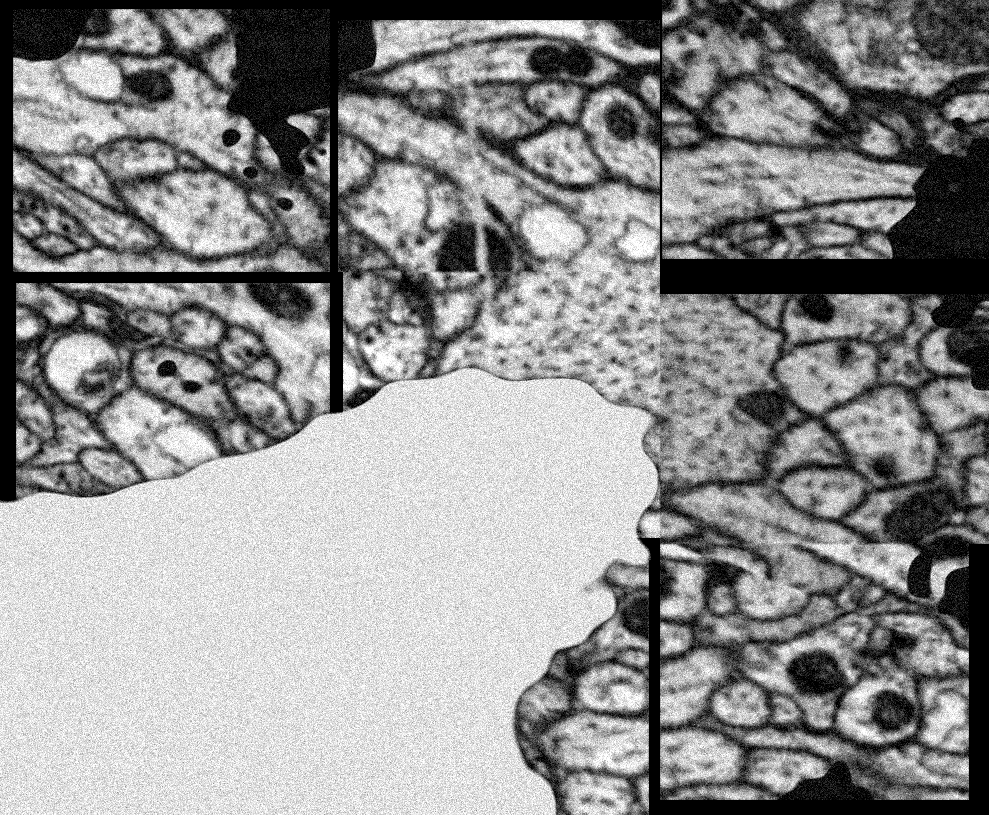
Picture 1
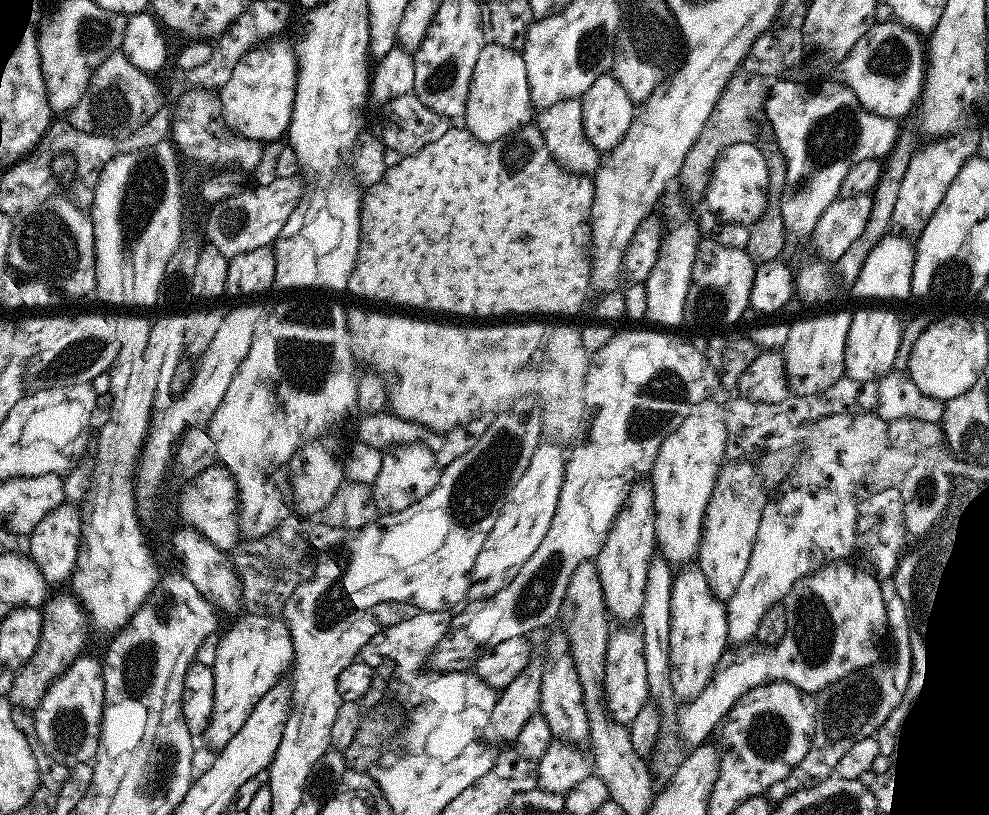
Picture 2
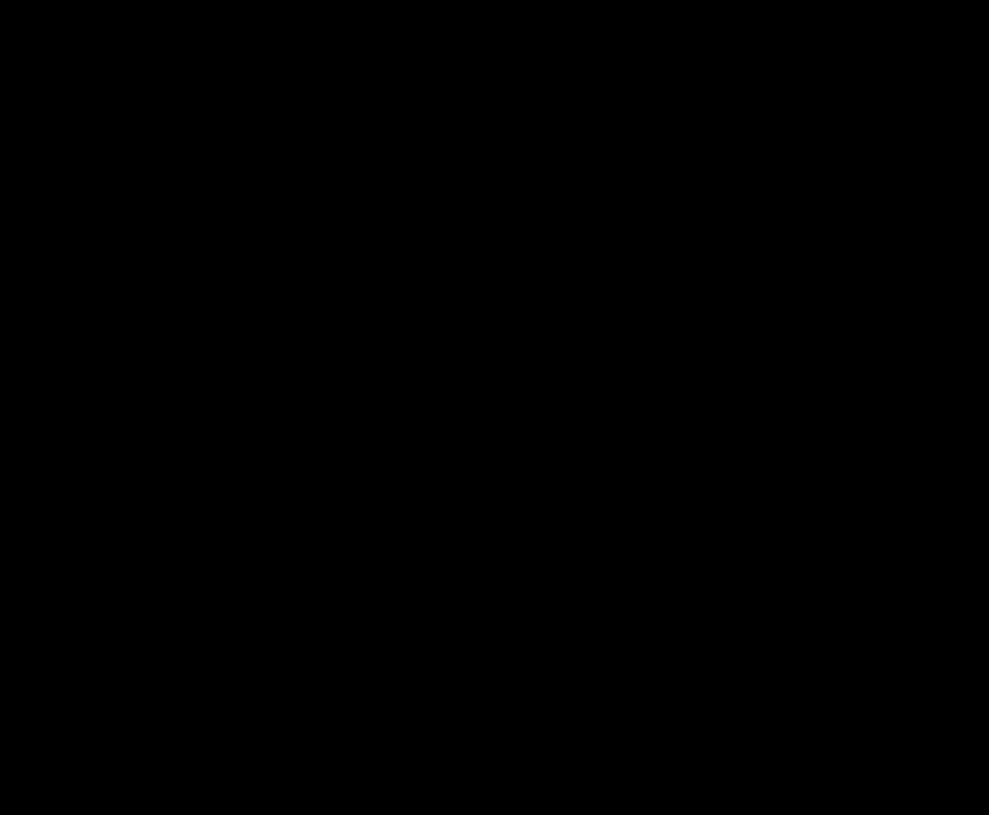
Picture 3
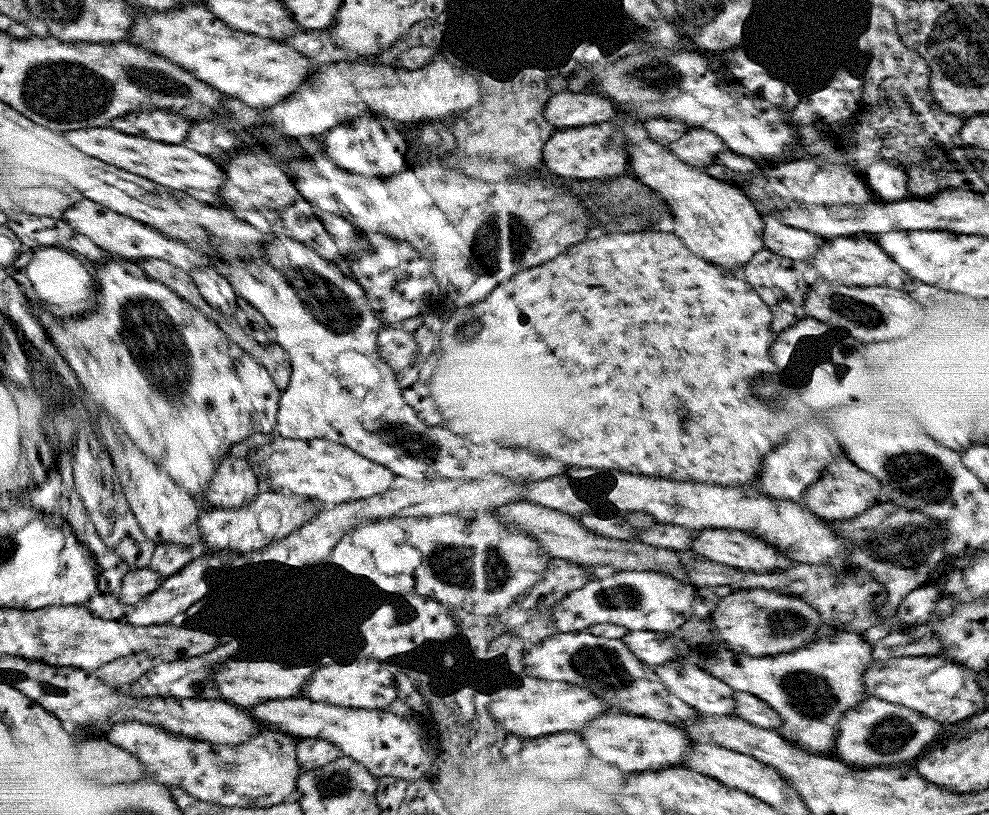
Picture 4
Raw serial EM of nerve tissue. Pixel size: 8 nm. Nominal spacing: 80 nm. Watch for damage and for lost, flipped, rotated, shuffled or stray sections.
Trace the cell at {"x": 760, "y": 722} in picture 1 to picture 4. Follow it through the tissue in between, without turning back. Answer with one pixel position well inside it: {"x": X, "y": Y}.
{"x": 701, "y": 692}

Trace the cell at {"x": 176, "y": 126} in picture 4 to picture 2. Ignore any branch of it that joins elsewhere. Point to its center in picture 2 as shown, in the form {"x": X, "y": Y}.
{"x": 198, "y": 705}

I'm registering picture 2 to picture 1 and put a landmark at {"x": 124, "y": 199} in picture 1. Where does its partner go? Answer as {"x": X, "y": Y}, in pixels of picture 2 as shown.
{"x": 233, "y": 724}

